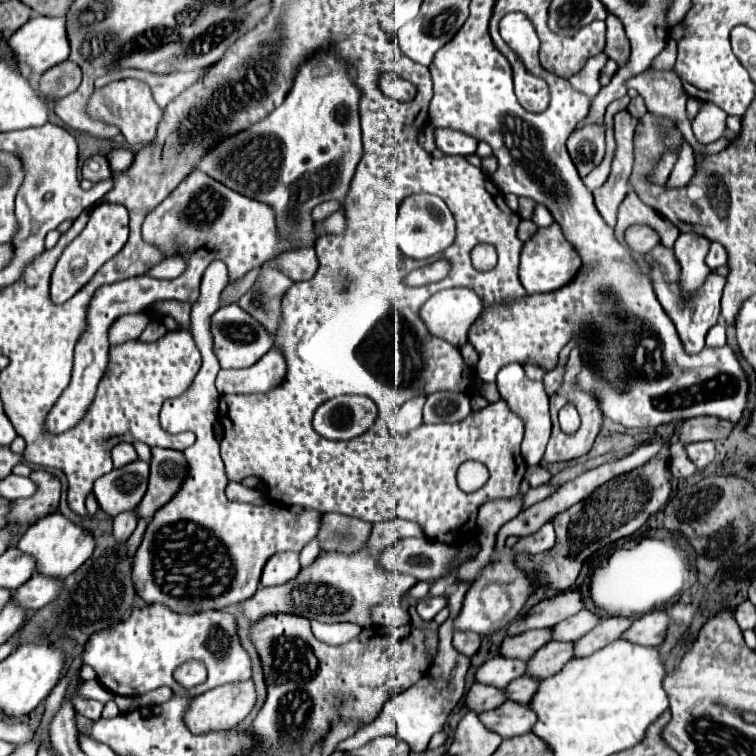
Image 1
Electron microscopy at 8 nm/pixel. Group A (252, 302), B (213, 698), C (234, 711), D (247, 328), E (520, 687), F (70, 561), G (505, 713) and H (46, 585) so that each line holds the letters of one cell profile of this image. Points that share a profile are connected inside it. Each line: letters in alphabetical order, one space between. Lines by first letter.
A
B C
D
E
F
G
H

